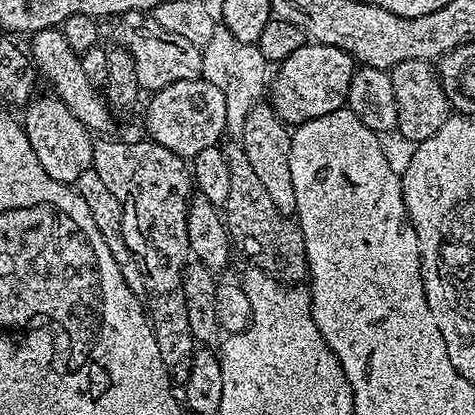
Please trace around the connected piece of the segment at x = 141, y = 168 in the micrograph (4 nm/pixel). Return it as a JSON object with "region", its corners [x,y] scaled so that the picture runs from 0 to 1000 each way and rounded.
{"region":[[[213,337],[196,352],[196,402],[200,419],[217,429],[225,458],[234,467],[259,477],[255,513],[259,516],[259,573],[267,593],[288,619],[297,655],[305,663],[305,713],[309,716],[309,759],[322,786],[326,824],[335,824],[335,863],[343,863],[343,882],[352,892],[366,928],[385,930],[394,920],[394,901],[402,901],[402,863],[411,822],[402,805],[402,776],[394,776],[394,737],[389,708],[381,696],[381,655],[400,624],[398,576],[394,573],[394,506],[398,480],[408,470],[406,419],[392,378],[352,361],[352,352],[335,352],[324,337]]]}

